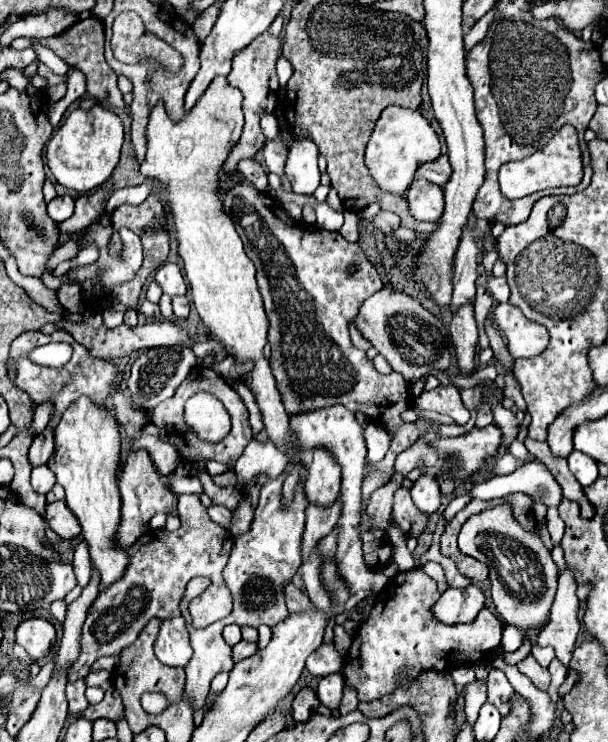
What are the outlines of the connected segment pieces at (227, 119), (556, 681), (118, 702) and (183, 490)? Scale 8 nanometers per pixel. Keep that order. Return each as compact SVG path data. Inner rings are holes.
M214 78L198 104L178 124L172 124L162 104L156 104L146 128L148 150L140 172L168 188L168 202L176 220L178 254L184 260L184 272L192 286L194 306L202 318L208 338L216 340L226 356L234 358L238 364L254 362L254 368L248 372L250 382L246 382L246 386L260 408L268 440L290 458L290 474L282 484L282 502L288 506L288 502L294 500L296 486L300 484L300 466L304 466L302 450L298 450L296 434L290 430L290 414L284 408L270 362L262 352L268 342L268 316L256 284L256 270L244 252L232 218L222 212L218 186L218 170L228 158L228 150L240 138L244 122L240 106L240 90L230 86L226 78Z
M554 658L550 663L550 666L548 666L548 670L550 670L551 674L551 685L548 694L553 702L557 702L559 700L557 691L558 688L560 688L560 684L564 682L564 678L566 678L568 666L564 666L560 660Z
M110 686L106 690L106 696L100 704L94 704L94 706L88 706L82 714L84 718L88 720L96 720L96 718L110 718L112 722L118 722L124 718L124 704L122 704L122 698L120 698L120 692L116 692L114 686Z
M172 474L168 480L170 480L172 492L176 496L180 496L180 494L202 494L202 484L200 484L198 478L192 478L192 476L188 476L188 478L176 478Z

